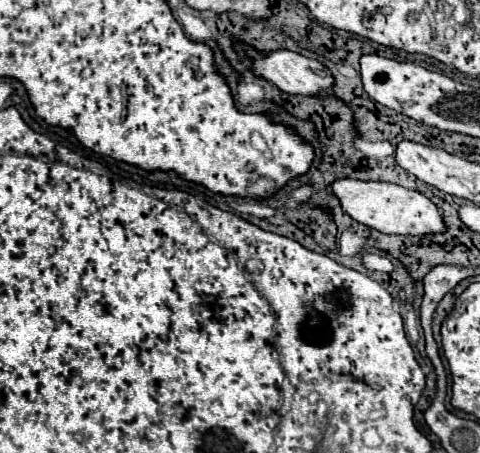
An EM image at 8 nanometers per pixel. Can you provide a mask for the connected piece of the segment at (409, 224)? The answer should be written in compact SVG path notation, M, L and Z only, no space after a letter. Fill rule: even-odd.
M340 179L332 185L332 191L340 199L342 209L354 221L370 229L376 229L380 233L416 235L416 237L446 233L446 223L442 221L442 213L438 213L438 207L418 191L394 183L374 183L374 181L356 181L356 179Z

